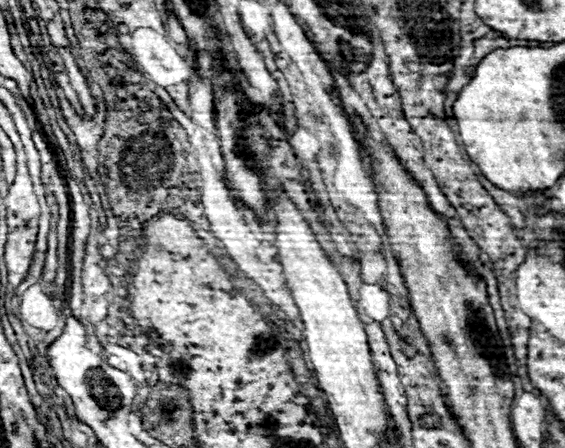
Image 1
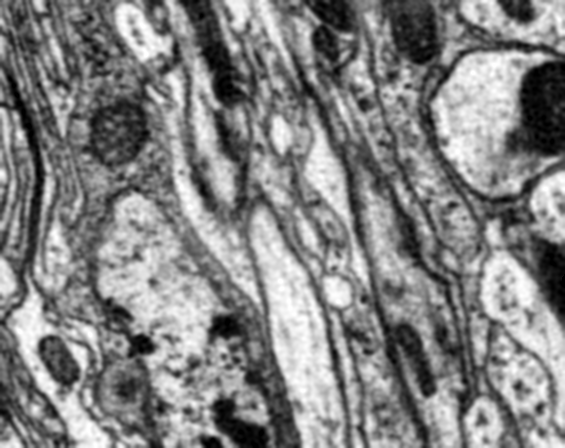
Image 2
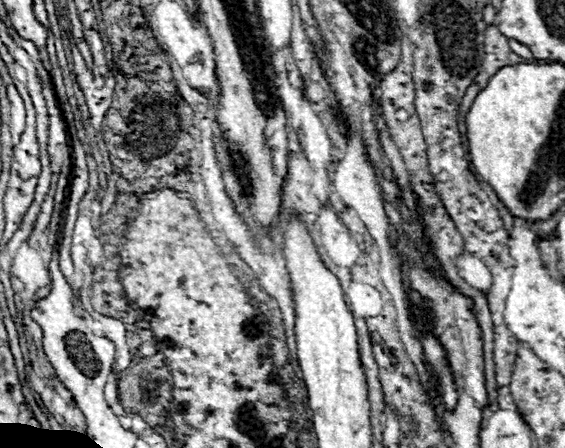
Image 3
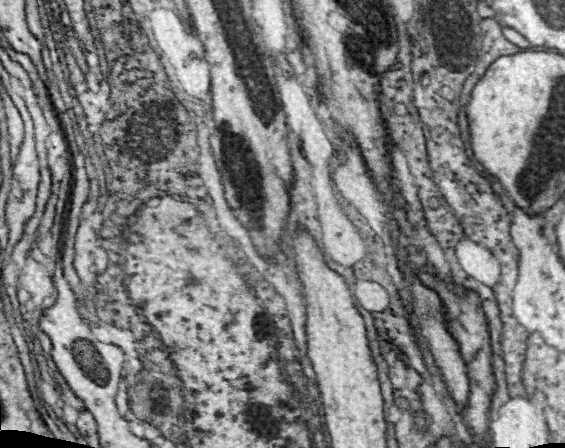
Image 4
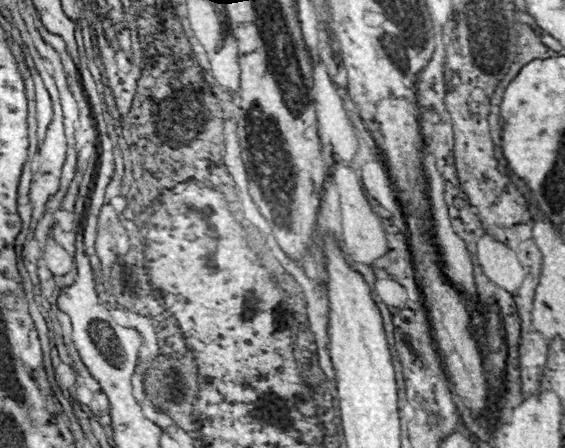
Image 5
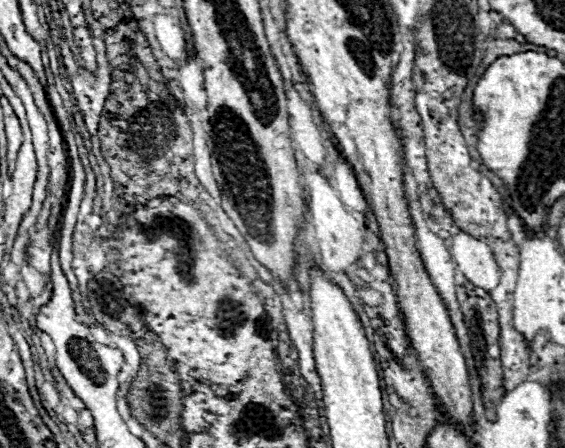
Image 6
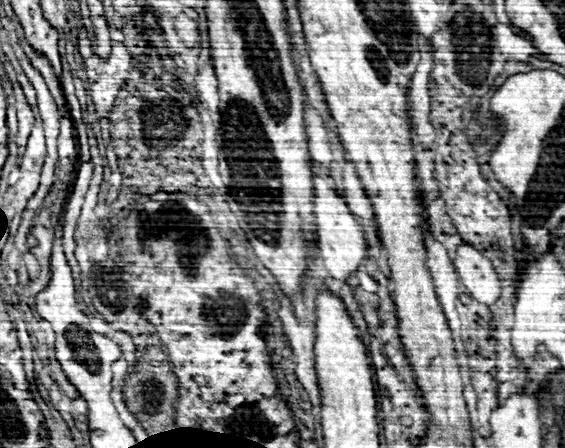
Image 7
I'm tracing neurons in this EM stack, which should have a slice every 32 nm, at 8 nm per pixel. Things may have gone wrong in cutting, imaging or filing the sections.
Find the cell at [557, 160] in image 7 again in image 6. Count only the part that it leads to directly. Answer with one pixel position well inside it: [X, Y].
[546, 125]

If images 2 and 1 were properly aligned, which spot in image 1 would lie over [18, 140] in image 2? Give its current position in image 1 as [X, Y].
[45, 173]

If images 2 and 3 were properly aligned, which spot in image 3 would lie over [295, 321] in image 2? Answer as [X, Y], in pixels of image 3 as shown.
[322, 327]

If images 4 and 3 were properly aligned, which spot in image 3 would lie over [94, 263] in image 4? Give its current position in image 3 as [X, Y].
[89, 255]

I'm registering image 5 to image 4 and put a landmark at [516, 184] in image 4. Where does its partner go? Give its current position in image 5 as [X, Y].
[542, 188]

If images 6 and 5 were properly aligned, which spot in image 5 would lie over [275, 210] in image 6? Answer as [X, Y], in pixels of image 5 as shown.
[300, 202]

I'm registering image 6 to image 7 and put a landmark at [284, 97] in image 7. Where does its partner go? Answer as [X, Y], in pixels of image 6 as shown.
[270, 96]

